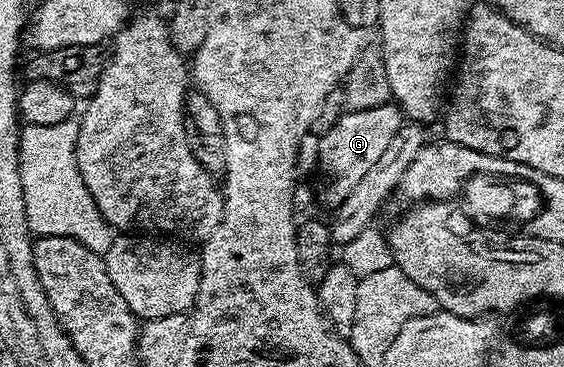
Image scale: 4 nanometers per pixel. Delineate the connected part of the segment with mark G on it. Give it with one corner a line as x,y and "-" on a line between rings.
397,103
376,106
372,110
346,110
341,118
321,133
318,140
318,164
330,181
322,188
322,200
334,210
348,198
357,182
383,155
389,144
404,125
404,113

